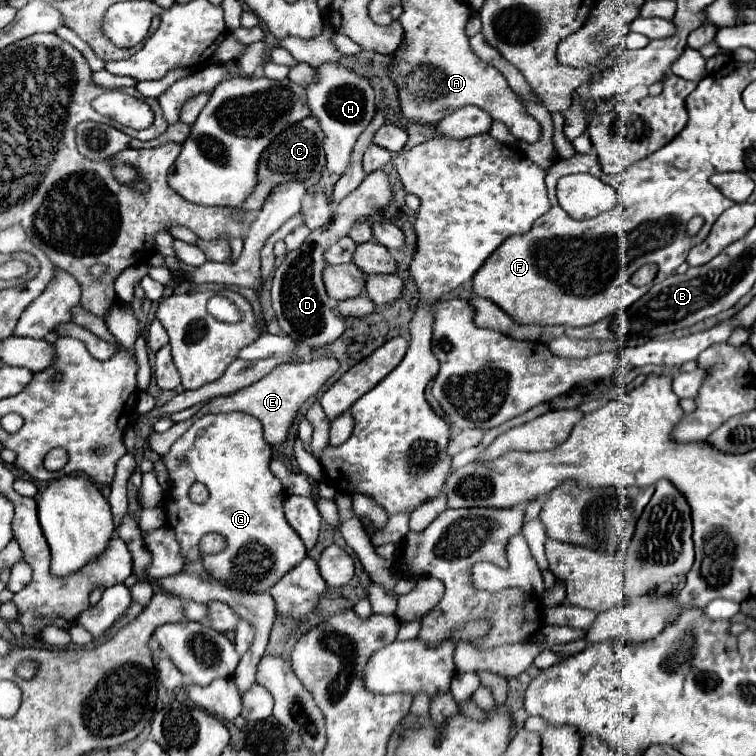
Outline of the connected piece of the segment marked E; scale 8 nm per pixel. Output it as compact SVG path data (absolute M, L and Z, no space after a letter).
M320 358L320 360L310 360L310 362L288 362L288 364L280 364L276 366L268 376L264 376L262 380L254 382L252 386L246 386L244 390L238 390L230 396L220 396L220 398L212 398L208 400L192 418L184 420L184 422L178 422L174 424L170 430L166 430L164 434L158 434L158 432L152 432L150 434L150 446L154 452L158 452L160 456L164 456L170 446L198 420L202 418L204 414L218 414L218 412L246 412L246 414L252 414L256 416L262 426L264 426L264 438L268 444L272 446L280 446L286 436L288 436L288 428L298 412L298 408L310 398L314 396L322 384L338 370L338 360L336 358Z

